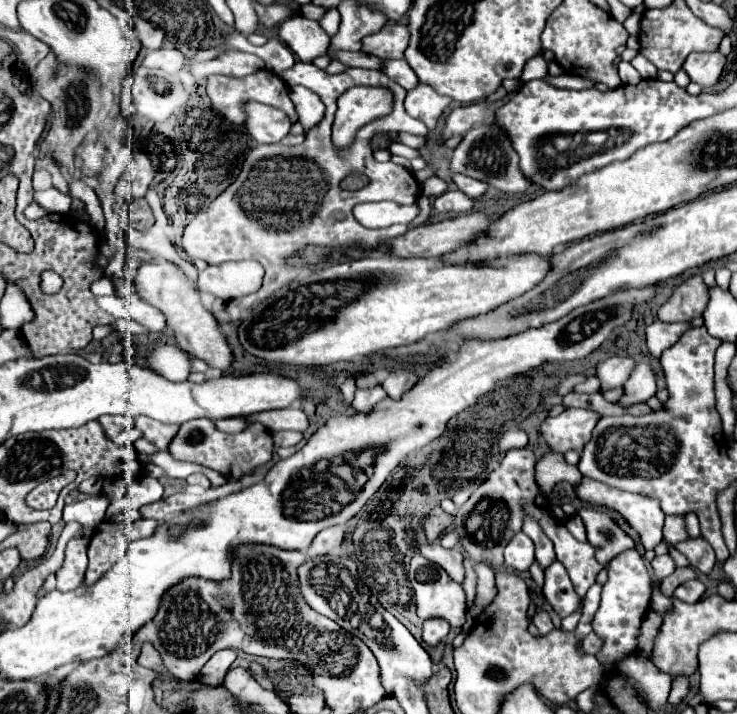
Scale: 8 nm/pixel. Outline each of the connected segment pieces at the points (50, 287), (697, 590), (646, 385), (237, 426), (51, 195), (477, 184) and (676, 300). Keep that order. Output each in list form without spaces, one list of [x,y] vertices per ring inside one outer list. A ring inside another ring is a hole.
[[[45,271],[41,274],[41,286],[46,294],[55,294],[61,289],[61,278],[53,271]]]
[[[692,579],[692,581],[682,583],[682,585],[674,591],[674,597],[680,599],[680,601],[684,601],[684,603],[696,603],[696,601],[702,599],[704,591],[706,591],[704,583],[698,581],[698,579]]]
[[[636,363],[634,371],[630,373],[628,381],[622,385],[622,397],[620,397],[620,405],[636,405],[636,403],[644,403],[650,397],[656,395],[656,379],[652,369],[646,363]]]
[[[238,417],[238,419],[218,419],[214,423],[220,431],[226,431],[226,433],[238,433],[242,431],[244,427],[248,427],[250,423],[244,419],[244,417]]]
[[[46,189],[46,191],[38,191],[34,193],[36,203],[40,203],[42,207],[46,207],[52,213],[68,213],[70,211],[70,195],[58,191],[58,189]]]
[[[454,175],[454,183],[462,193],[466,193],[472,199],[478,199],[486,193],[486,183],[478,181],[478,179],[470,179],[466,175]]]
[[[692,275],[684,279],[670,299],[658,309],[660,321],[690,321],[694,317],[700,317],[706,309],[706,285],[700,275]]]

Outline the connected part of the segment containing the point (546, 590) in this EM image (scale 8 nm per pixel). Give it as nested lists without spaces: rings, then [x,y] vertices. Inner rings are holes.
[[[554,561],[552,565],[548,565],[544,569],[544,585],[542,585],[542,593],[546,597],[546,601],[552,605],[554,613],[564,619],[568,617],[572,611],[578,609],[580,605],[580,597],[576,595],[576,591],[572,589],[572,583],[568,579],[566,567],[562,567],[560,561]]]

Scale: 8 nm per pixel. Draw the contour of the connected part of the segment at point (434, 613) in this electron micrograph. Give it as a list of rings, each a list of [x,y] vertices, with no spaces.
[[[414,555],[410,561],[410,571],[408,571],[408,579],[412,583],[412,591],[414,591],[414,601],[416,601],[416,611],[420,619],[430,619],[430,617],[442,617],[446,619],[452,627],[462,627],[466,623],[466,597],[464,591],[460,587],[460,583],[456,583],[454,579],[450,579],[446,575],[446,571],[438,565],[428,561],[422,555]]]

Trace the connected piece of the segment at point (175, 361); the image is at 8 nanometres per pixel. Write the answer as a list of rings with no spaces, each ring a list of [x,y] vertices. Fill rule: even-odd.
[[[162,345],[150,357],[150,367],[170,381],[186,381],[190,375],[190,357],[176,345]]]

